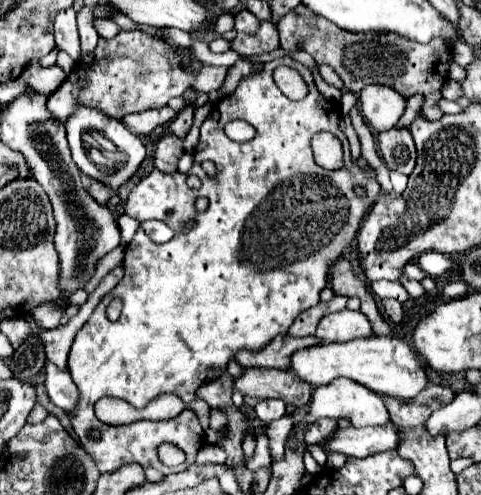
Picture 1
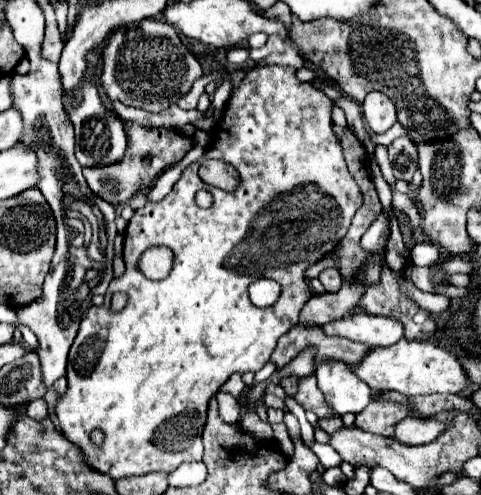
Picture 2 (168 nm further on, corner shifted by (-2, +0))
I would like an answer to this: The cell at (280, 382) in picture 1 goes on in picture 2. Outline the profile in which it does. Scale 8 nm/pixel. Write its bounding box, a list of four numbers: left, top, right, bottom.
[292,376,336,418]

